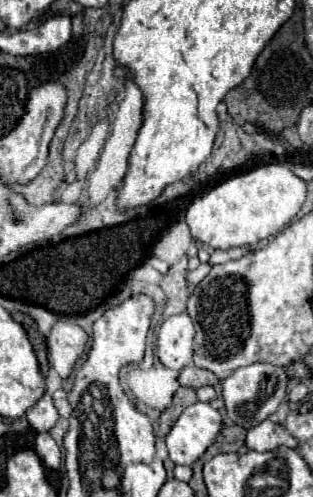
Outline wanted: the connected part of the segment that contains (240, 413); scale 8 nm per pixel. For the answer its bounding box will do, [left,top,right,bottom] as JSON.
[221,362,289,430]

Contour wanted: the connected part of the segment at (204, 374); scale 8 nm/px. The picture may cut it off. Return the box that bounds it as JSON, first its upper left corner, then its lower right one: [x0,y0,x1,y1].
[179,364,219,390]

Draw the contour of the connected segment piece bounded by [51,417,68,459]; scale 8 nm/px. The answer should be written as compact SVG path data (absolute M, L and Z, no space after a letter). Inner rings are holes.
M60 417L59 420L57 421L57 424L55 427L53 427L53 429L51 430L51 435L53 436L53 438L55 439L55 441L57 442L57 444L60 446L62 453L63 453L63 459L65 457L65 449L63 447L63 438L65 433L68 430L68 427L62 427L65 423L65 420Z

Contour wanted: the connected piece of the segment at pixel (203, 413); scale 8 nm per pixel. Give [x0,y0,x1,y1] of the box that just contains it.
[167,404,223,464]

